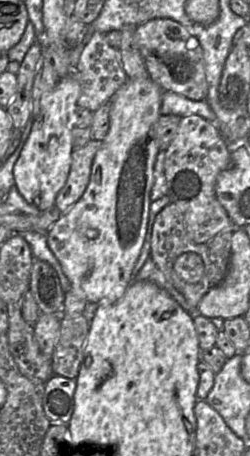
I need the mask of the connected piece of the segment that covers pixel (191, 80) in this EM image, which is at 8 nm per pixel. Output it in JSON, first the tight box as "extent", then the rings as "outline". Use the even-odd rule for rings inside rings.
{"extent":[134,18,208,101],"outline":[[[154,18],[137,26],[134,36],[149,77],[164,92],[173,92],[193,101],[206,100],[208,83],[203,50],[199,40],[182,24],[169,18]]]}

